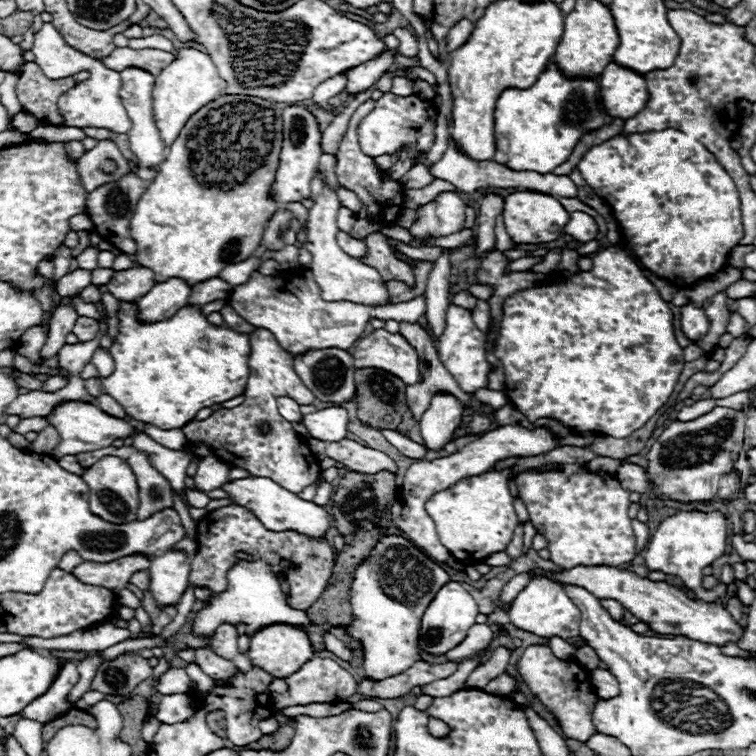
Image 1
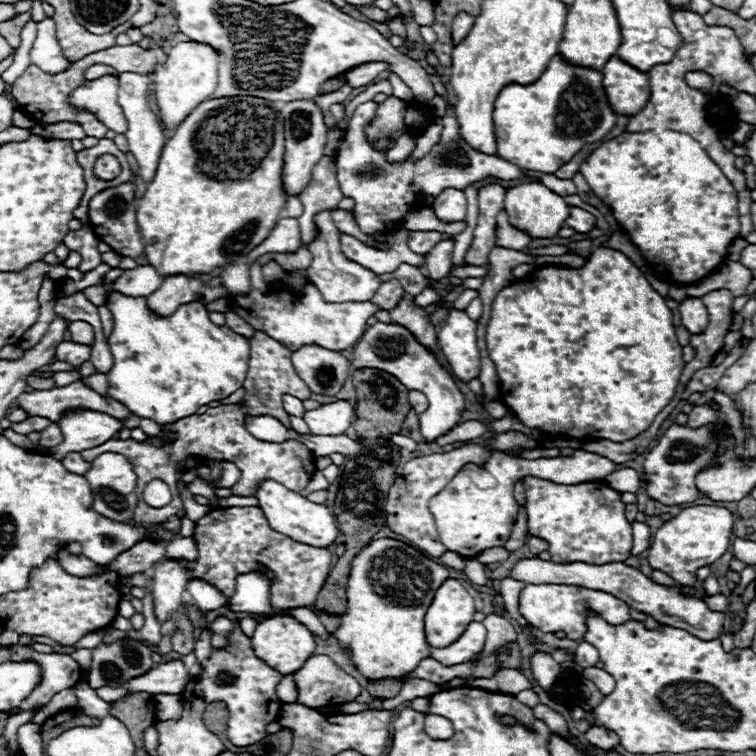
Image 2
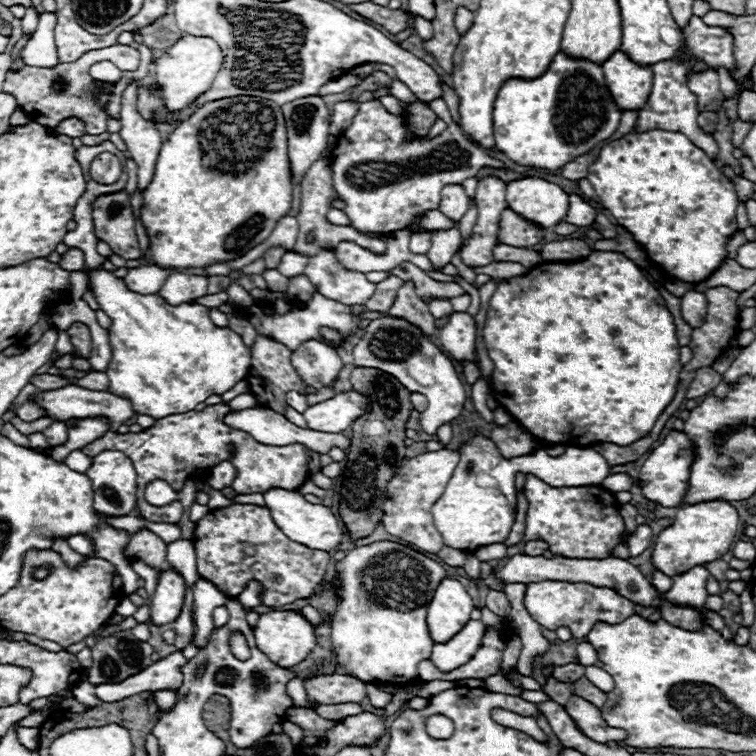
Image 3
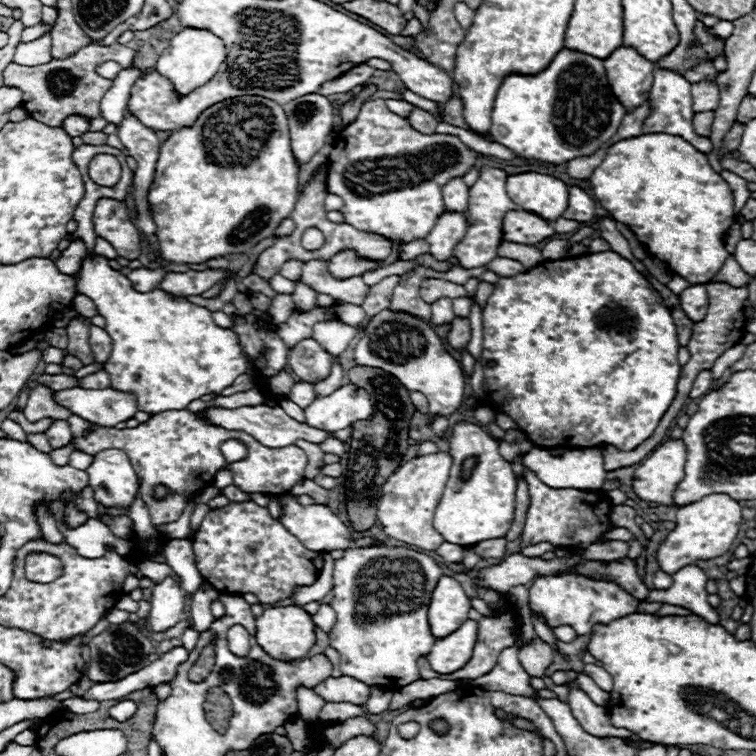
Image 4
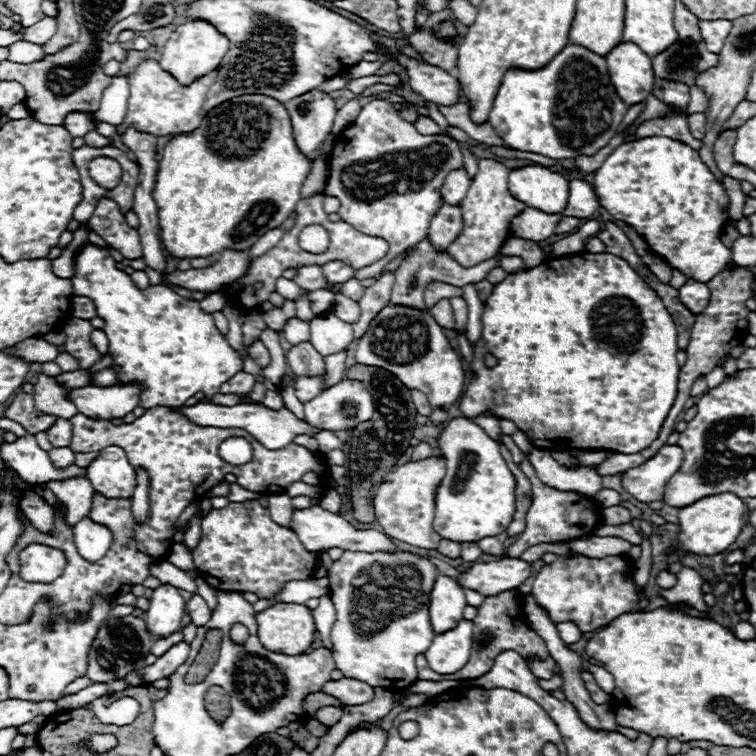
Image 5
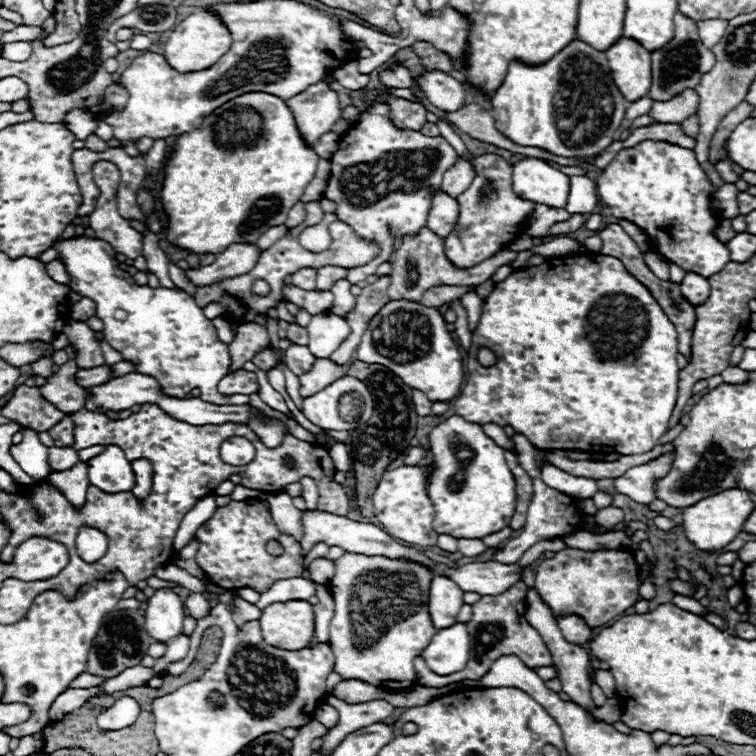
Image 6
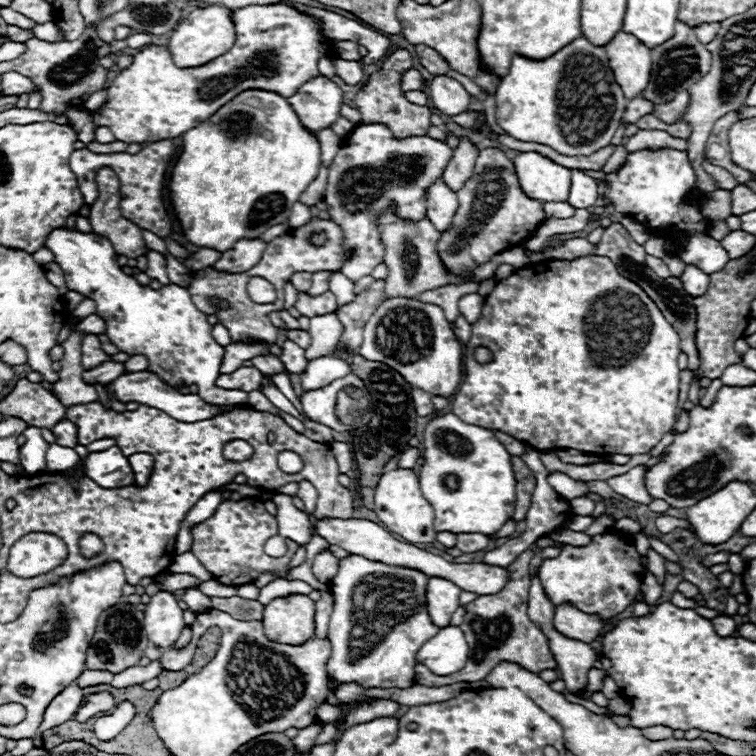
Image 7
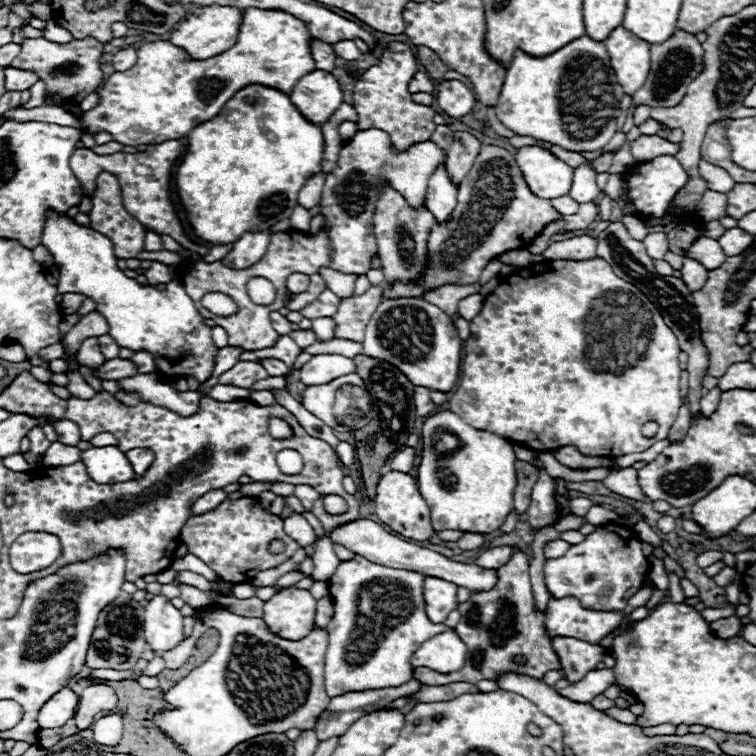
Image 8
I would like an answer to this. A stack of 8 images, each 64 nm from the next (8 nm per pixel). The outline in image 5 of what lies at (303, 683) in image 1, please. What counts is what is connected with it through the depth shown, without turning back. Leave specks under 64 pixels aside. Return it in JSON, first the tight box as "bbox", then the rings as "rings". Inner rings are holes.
{"bbox":[324,678,374,706],"rings":[[[342,678],[336,682],[326,682],[324,690],[326,694],[338,698],[340,702],[346,702],[350,706],[358,706],[364,702],[370,702],[374,698],[374,688],[368,686],[366,682],[360,680],[352,680],[352,678]]]}

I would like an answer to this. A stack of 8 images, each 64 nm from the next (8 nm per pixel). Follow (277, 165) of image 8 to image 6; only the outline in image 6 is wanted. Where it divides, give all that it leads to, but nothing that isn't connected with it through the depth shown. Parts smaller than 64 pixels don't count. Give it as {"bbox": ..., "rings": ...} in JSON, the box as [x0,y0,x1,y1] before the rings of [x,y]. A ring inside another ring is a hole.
{"bbox":[160,92,320,254],"rings":[[[266,92],[232,98],[198,130],[178,136],[168,156],[160,186],[168,240],[194,254],[220,254],[230,244],[256,242],[268,228],[286,222],[288,210],[314,178],[318,160],[320,156],[300,136],[294,114],[282,98]],[[240,106],[260,116],[260,134],[250,134],[250,120],[232,120],[234,108]]]}

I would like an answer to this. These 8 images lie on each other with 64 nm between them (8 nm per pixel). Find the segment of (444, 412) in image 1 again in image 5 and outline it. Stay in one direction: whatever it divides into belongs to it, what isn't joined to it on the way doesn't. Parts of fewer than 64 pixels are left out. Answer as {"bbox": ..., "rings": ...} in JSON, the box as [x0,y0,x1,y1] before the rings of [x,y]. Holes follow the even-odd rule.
{"bbox":[356,304,464,408],"rings":[[[394,304],[382,308],[356,346],[356,362],[390,370],[406,388],[424,392],[432,408],[452,406],[460,400],[464,390],[462,358],[450,346],[444,328],[434,320],[428,310]]]}

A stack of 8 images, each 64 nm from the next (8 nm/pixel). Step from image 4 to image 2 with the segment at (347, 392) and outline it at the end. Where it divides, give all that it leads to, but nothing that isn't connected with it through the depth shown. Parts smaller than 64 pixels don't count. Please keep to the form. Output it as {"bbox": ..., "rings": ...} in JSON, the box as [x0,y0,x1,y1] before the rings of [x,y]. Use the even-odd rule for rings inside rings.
{"bbox":[304,400,354,434],"rings":[[[336,400],[324,404],[316,410],[308,410],[304,420],[312,434],[344,434],[346,428],[352,424],[354,406],[348,400]]]}

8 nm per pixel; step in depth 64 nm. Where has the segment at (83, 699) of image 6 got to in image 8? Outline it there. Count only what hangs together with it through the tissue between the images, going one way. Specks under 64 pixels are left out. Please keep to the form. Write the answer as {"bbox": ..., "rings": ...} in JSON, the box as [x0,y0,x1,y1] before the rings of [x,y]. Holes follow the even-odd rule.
{"bbox":[38,686,78,728],"rings":[[[68,686],[54,694],[38,712],[40,728],[60,728],[66,720],[70,720],[78,706],[78,694],[74,694]]]}

